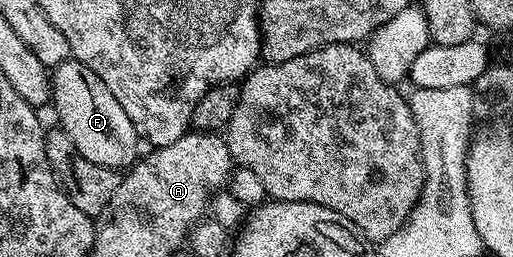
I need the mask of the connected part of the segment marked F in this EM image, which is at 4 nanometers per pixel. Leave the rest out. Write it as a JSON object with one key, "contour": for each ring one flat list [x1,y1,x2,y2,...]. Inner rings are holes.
{"contour":[[73,57,58,64,52,71,52,108,58,114,57,126,68,137,72,137,72,145,88,161,96,165,126,169,139,158,138,143,140,136,132,125,128,113,124,113,124,105,112,97,112,89,92,73,90,67]]}

